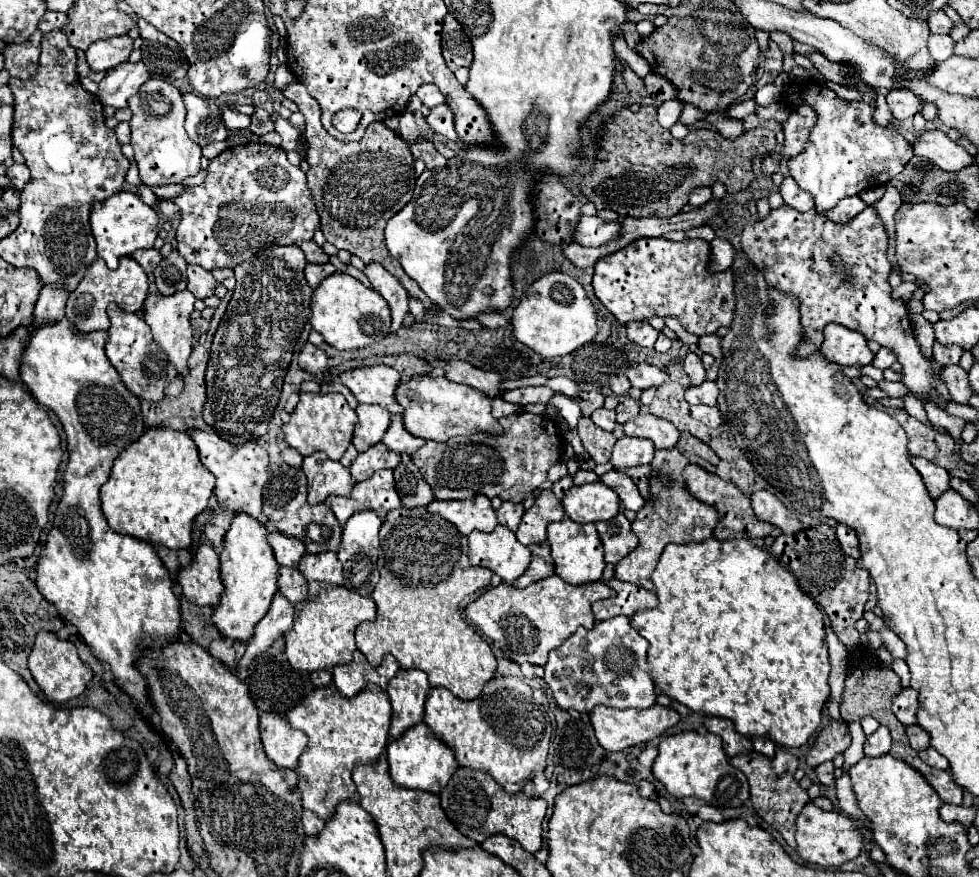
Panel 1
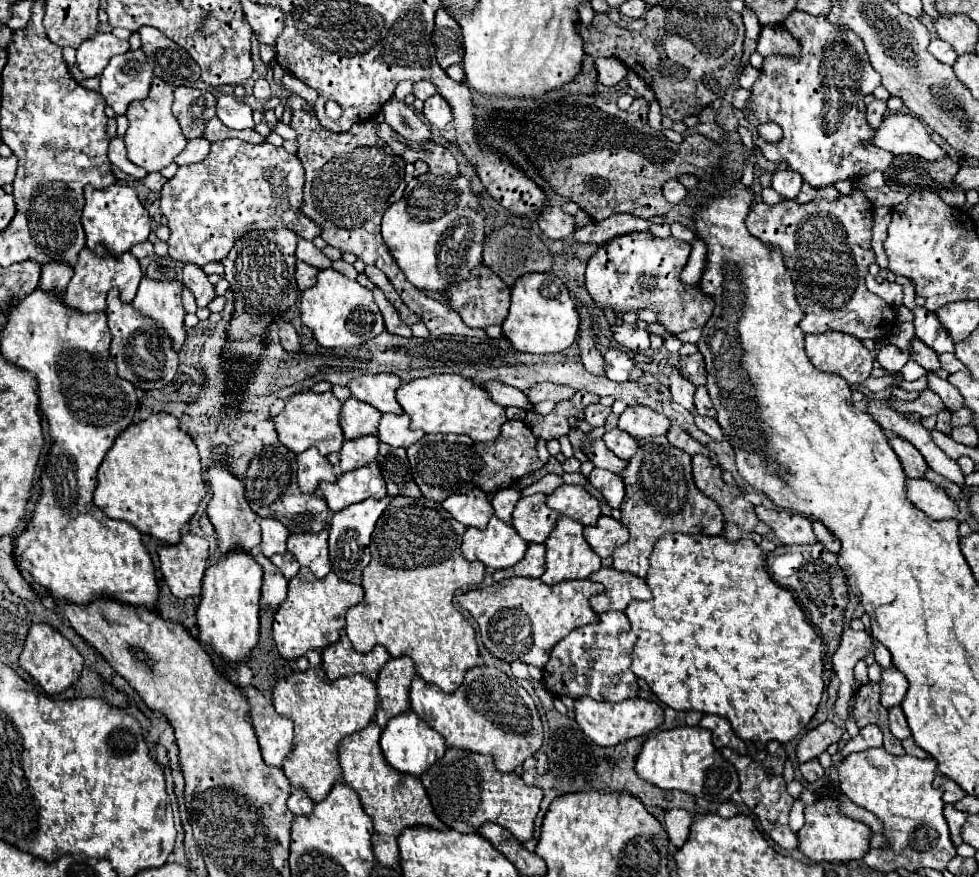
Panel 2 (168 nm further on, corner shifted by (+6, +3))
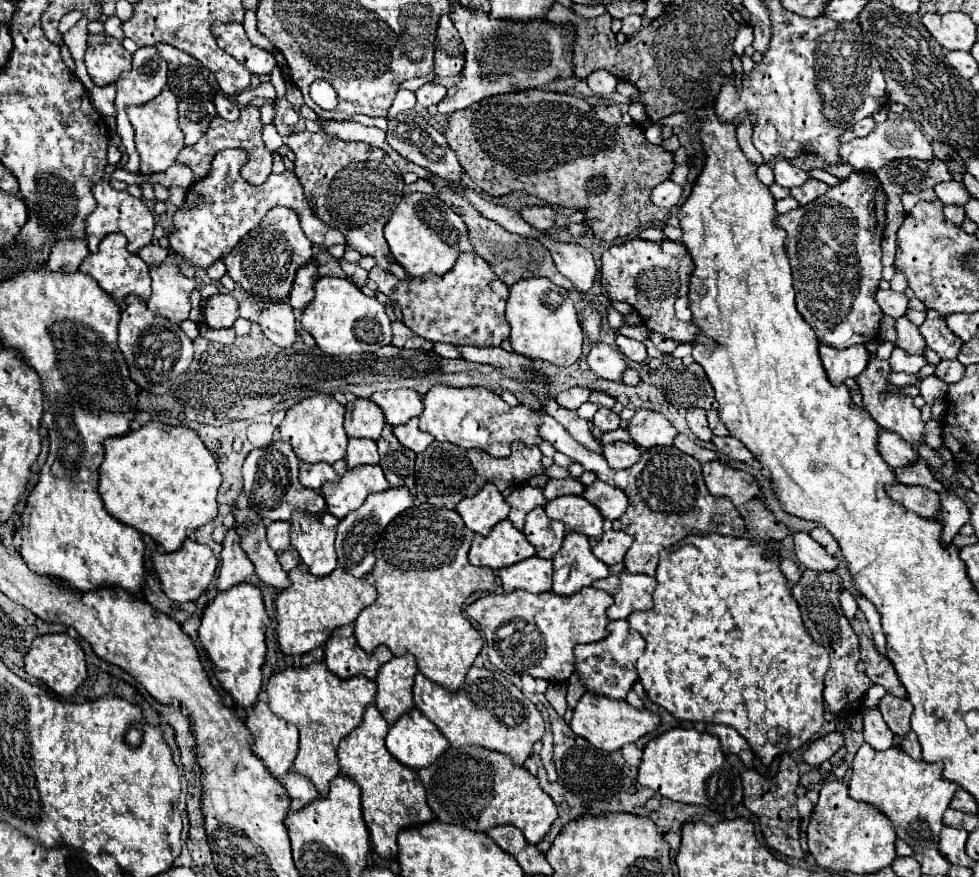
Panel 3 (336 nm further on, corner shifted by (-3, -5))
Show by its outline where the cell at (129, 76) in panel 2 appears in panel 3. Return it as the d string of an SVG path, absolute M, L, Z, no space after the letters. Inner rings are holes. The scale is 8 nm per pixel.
M141 47L133 53L133 67L131 71L123 73L119 79L117 79L117 99L115 99L115 107L117 107L117 129L115 133L121 137L121 143L125 145L125 151L129 155L129 161L125 165L127 171L131 173L137 173L139 171L139 155L135 151L135 145L133 145L133 127L127 119L127 113L125 109L129 105L143 105L147 101L151 101L153 97L157 97L161 93L161 89L165 87L167 83L167 63L165 59L159 55L159 51L155 47Z

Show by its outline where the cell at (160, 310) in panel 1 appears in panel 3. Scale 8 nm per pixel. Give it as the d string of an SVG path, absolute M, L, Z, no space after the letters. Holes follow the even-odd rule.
M161 263L149 271L153 281L153 295L147 307L173 323L181 323L189 317L189 295L195 289L195 279L181 275L175 263Z

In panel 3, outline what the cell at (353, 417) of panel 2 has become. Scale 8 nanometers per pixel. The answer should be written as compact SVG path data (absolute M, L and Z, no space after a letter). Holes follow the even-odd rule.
M355 399L347 403L345 431L349 437L367 437L377 441L385 425L383 411L371 399Z

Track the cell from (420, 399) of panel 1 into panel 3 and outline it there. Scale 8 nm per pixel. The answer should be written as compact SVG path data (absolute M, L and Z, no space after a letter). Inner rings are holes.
M435 385L423 397L423 413L419 429L431 433L437 441L449 441L463 449L479 449L491 457L507 457L513 443L523 443L527 447L537 447L539 437L539 415L527 405L509 407L499 395L485 387L455 389L445 385Z

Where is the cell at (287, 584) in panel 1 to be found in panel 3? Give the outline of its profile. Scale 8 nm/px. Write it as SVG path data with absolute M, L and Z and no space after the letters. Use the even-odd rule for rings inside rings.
M289 547L289 549L283 551L283 553L279 553L279 563L281 563L281 567L283 567L285 571L291 571L293 567L297 567L299 561L301 561L301 557L299 557L299 553L297 553L293 547Z

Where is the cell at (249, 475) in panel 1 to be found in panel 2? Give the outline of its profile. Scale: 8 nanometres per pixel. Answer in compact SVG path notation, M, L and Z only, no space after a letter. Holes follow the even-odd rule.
M216 447L214 449L214 453L212 453L212 467L206 471L206 475L208 475L210 489L212 489L212 499L208 501L206 513L208 513L210 523L214 525L218 537L220 537L218 549L222 551L222 555L226 551L232 551L232 549L254 551L258 547L258 543L260 543L260 521L262 519L246 503L244 481L238 479L234 475L234 471L230 469L226 447Z

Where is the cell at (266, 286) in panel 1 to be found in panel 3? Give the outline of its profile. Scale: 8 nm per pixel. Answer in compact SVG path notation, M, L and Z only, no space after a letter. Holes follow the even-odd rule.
M273 207L259 227L251 229L237 247L231 249L223 257L227 265L229 277L239 283L249 295L265 297L265 299L287 299L295 271L301 265L307 265L313 257L313 243L305 237L305 233L299 227L299 215L287 207ZM231 267L237 267L231 271ZM237 275L237 277L235 277Z

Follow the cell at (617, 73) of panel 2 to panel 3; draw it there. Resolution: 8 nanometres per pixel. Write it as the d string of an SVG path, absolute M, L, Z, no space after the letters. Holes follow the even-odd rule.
M593 71L585 81L595 95L609 95L615 91L615 87L619 83L619 79L615 75L611 75L609 71Z

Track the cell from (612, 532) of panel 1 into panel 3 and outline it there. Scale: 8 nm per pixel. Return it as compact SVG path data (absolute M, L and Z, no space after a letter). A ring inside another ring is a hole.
M611 529L611 531L605 531L601 539L589 539L589 543L591 543L591 551L595 553L595 557L611 567L623 561L627 549L633 543L633 537L623 531Z

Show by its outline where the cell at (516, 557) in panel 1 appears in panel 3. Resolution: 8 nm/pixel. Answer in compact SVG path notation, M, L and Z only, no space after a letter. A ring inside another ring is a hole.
M509 519L499 521L485 537L475 535L469 549L469 561L473 565L491 567L495 571L519 563L533 555L535 555L535 547L525 539L521 531L513 527Z

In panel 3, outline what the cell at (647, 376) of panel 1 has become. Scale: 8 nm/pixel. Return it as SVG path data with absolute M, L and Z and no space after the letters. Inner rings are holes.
M593 343L589 355L585 357L589 369L603 377L603 379L611 379L611 381L621 381L623 371L627 369L625 359L619 355L619 351L615 351L613 347L605 345L605 343Z

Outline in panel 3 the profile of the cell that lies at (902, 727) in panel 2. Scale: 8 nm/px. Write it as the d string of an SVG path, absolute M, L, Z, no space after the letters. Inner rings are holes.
M887 693L881 699L879 711L881 711L885 723L889 725L889 729L897 737L903 737L911 729L909 727L909 719L911 719L911 713L913 713L913 705L905 697L895 697L895 695Z

